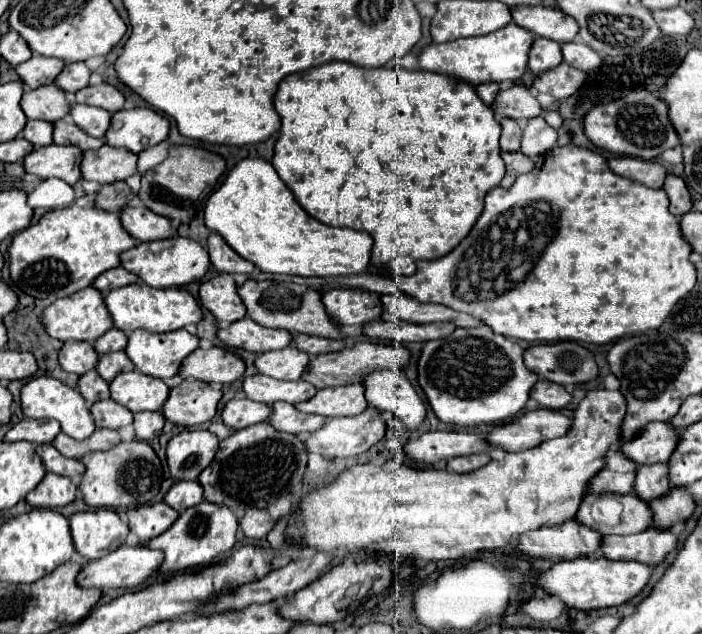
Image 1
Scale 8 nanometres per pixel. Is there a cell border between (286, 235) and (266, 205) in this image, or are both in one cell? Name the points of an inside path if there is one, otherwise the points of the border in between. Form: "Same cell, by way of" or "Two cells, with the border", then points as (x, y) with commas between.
Same cell, by way of (268, 221)

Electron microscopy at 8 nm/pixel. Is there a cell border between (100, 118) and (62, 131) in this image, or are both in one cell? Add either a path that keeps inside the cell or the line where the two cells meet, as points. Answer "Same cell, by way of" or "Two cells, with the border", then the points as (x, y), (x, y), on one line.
Two cells, with the border (69, 117), (69, 121), (75, 122), (81, 129), (84, 129), (85, 133), (91, 135), (91, 137), (105, 139)

